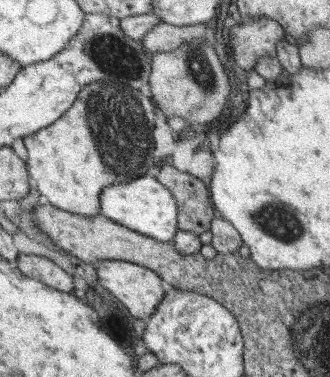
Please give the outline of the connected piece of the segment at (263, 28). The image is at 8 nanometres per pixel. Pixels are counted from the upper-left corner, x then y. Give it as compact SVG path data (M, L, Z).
M268 17L234 25L229 34L232 57L239 67L249 71L260 57L276 58L276 45L285 41L284 34L282 25Z

